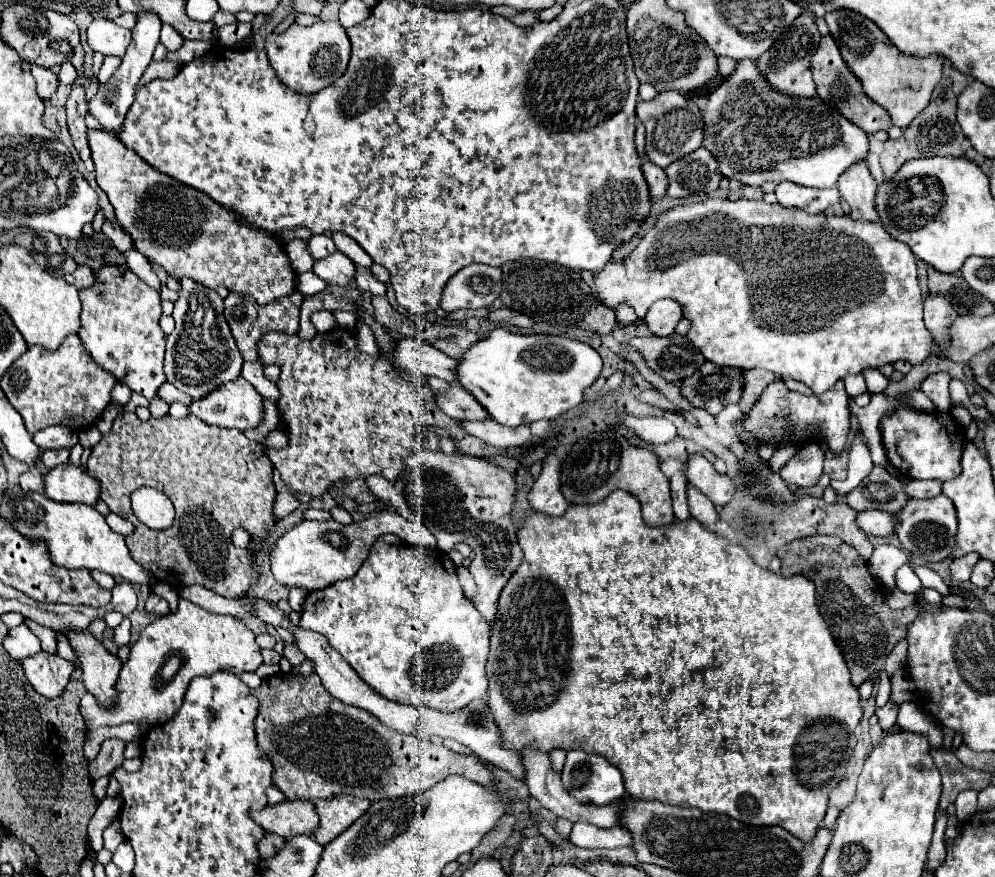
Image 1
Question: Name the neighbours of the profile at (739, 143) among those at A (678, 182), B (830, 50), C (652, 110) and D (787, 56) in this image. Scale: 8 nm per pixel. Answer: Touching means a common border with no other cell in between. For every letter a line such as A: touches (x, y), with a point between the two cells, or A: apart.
A: touches (715, 158)
B: touches (842, 114)
C: touches (702, 128)
D: touches (778, 88)

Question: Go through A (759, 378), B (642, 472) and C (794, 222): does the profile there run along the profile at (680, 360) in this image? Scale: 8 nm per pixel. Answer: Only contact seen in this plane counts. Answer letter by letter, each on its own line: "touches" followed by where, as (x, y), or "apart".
A: apart
B: apart
C: touches (695, 347)

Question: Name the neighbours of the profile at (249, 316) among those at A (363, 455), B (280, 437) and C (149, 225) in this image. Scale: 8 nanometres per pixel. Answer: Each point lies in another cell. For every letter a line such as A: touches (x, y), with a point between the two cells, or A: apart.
A: touches (266, 334)
B: apart
C: touches (256, 300)

